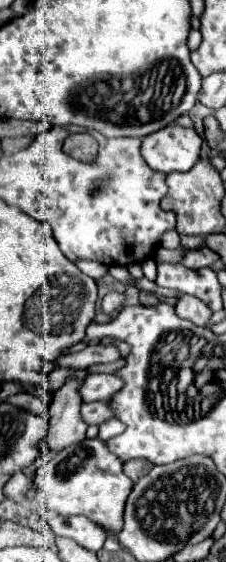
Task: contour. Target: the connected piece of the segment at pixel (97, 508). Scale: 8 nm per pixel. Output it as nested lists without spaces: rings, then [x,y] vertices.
[[[83,439],[77,445],[71,445],[57,453],[49,463],[37,469],[33,483],[37,491],[43,495],[43,507],[49,513],[61,515],[61,517],[71,517],[71,515],[83,515],[103,527],[107,533],[119,533],[123,527],[123,511],[125,511],[125,501],[133,489],[133,481],[123,473],[123,463],[119,457],[115,457],[111,451],[107,451],[107,445],[101,439]]]

